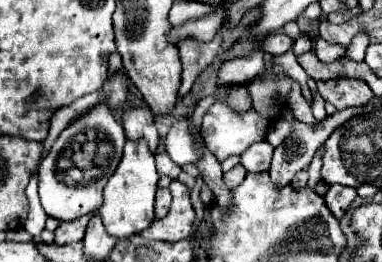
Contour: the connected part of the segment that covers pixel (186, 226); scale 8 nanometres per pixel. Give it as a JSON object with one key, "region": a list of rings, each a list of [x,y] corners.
{"region":[[[171,181],[169,185],[173,203],[169,207],[167,217],[155,219],[151,227],[147,227],[141,235],[147,239],[159,239],[159,241],[181,241],[189,239],[195,229],[195,211],[189,201],[189,187],[181,181]]]}

